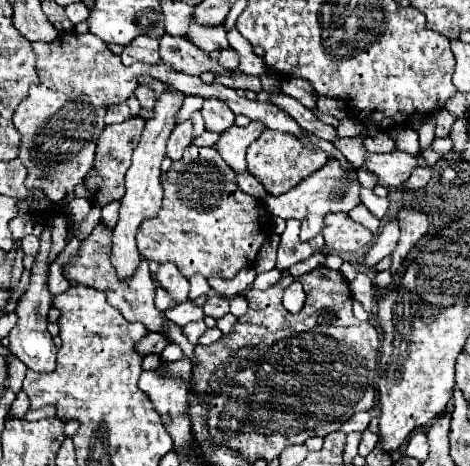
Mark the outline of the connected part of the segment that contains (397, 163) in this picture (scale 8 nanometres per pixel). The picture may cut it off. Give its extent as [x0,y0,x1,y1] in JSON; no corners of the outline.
[364,150,418,186]

